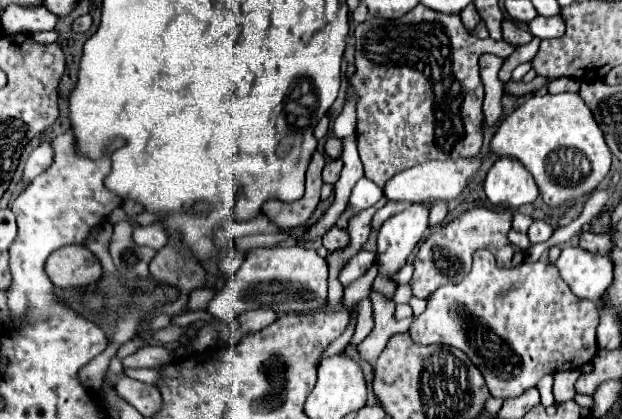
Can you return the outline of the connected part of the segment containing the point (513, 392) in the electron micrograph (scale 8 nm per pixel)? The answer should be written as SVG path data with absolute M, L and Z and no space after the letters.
M480 250L474 256L472 270L462 282L438 288L428 298L428 306L420 316L416 316L414 324L410 326L410 334L416 344L446 344L460 348L476 364L476 368L480 368L490 394L506 400L536 386L546 374L576 370L584 364L590 364L598 352L598 320L598 304L574 296L554 264L532 262L520 264L516 268L498 268L494 264L494 256Z

